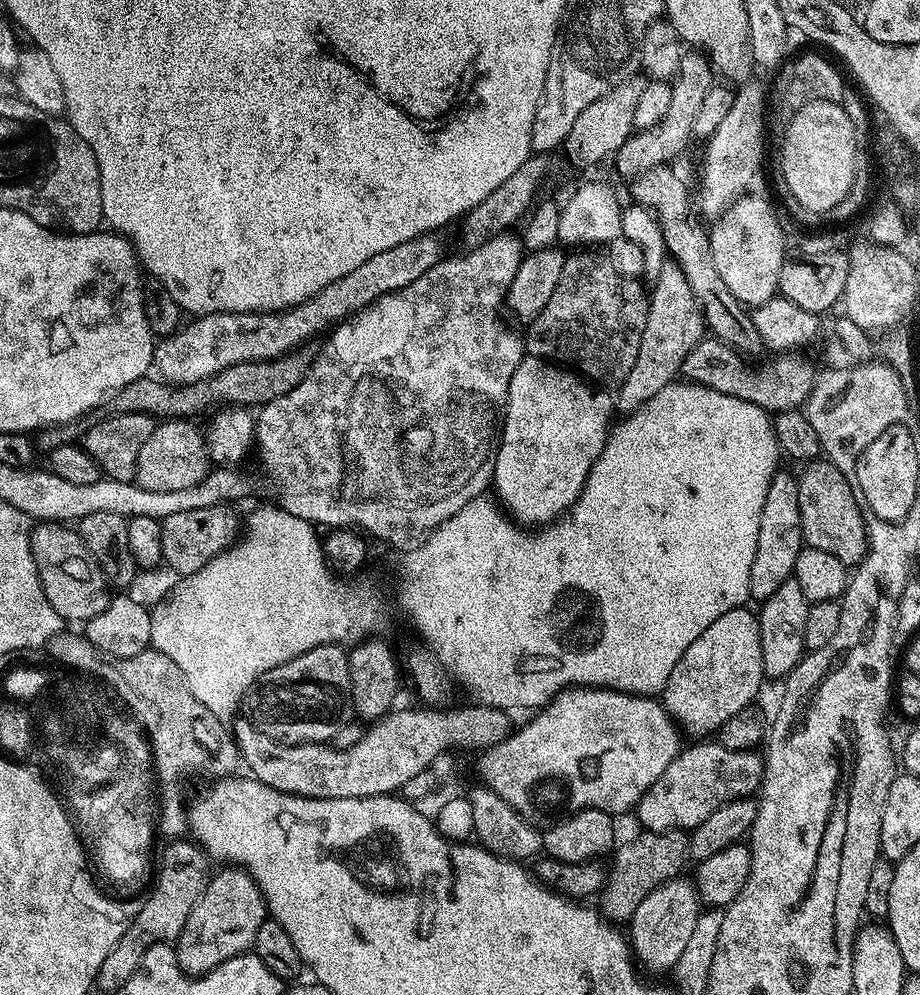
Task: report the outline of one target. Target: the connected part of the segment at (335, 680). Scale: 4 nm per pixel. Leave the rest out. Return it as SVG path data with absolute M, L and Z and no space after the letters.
M323 644L266 674L252 685L246 696L250 722L269 741L281 744L332 742L346 724L344 715L353 711L349 653L338 644Z

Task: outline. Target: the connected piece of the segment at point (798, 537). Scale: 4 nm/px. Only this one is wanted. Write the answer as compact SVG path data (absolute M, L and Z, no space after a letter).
M784 470L777 471L772 477L772 485L764 503L760 530L758 532L758 546L754 554L754 566L750 568L751 599L756 602L769 600L782 586L782 582L793 579L798 554L802 547L802 533L800 530L800 511L798 510L798 494L796 493L797 477Z

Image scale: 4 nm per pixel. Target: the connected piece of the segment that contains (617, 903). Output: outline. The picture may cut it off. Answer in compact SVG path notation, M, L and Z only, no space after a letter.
M645 831L644 836L640 836L637 840L632 840L620 853L616 856L612 868L607 873L604 882L604 891L599 897L600 905L598 911L605 920L609 922L620 922L616 920L631 921L632 915L638 910L638 906L642 906L644 899L652 893L655 888L662 886L667 880L675 880L681 875L680 867L686 861L686 840L683 835L669 834L668 832L649 832Z

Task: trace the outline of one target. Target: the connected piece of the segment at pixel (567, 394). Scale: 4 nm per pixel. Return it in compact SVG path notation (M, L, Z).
M525 355L524 361L514 372L514 378L510 380L508 405L502 417L502 439L494 456L496 488L504 499L503 507L509 513L512 511L513 517L520 516L521 525L551 525L575 504L580 491L584 489L592 463L599 458L610 435L608 423L612 420L614 396L608 392L611 391L593 386L587 379L571 371L561 370L555 363L539 356Z

